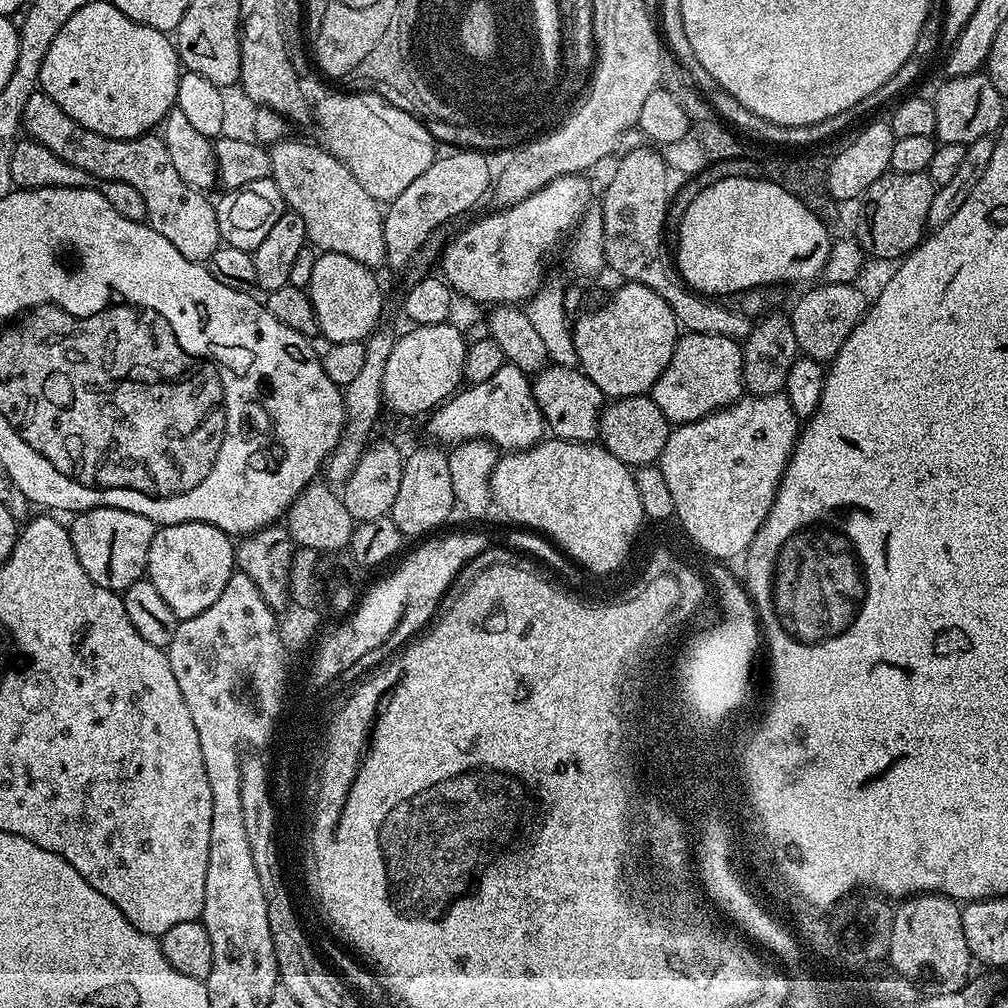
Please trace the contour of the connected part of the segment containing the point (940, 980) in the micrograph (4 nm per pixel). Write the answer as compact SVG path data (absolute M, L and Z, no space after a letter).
M933 894L929 899L916 900L904 907L897 917L892 943L896 967L920 980L929 996L960 992L973 979L974 961L962 930L962 908L948 896Z

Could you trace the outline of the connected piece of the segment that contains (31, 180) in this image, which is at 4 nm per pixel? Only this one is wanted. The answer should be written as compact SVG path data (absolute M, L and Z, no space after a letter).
M27 138L17 139L14 158L10 158L10 178L17 189L26 188L93 188L122 218L130 218L141 222L147 221L146 201L142 199L142 194L134 190L134 186L129 186L126 182L114 182L113 180L103 180L86 170L78 170L78 166L70 166L58 154L46 150L46 146L39 144L37 140Z

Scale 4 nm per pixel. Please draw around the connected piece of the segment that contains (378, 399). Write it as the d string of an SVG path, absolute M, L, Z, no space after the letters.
M384 326L377 327L376 331L363 341L366 350L365 364L362 371L356 377L350 386L343 389L344 394L344 432L340 436L340 442L332 451L331 456L326 461L326 482L334 490L342 490L346 486L347 480L344 476L350 478L348 472L354 474L352 464L358 466L358 462L364 449L368 447L373 439L372 427L376 424L376 419L380 416L380 408L384 404L384 395L382 394L382 378L386 375L386 362L390 359L390 350L394 350L396 345L397 333L391 332Z

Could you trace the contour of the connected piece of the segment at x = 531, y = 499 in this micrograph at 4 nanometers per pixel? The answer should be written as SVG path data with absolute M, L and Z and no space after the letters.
M545 438L533 448L509 451L501 455L494 466L491 484L495 507L501 508L514 523L545 532L564 547L563 551L568 556L576 553L596 569L612 568L624 557L629 539L640 520L642 498L638 494L633 469L596 442L575 444L569 440Z

